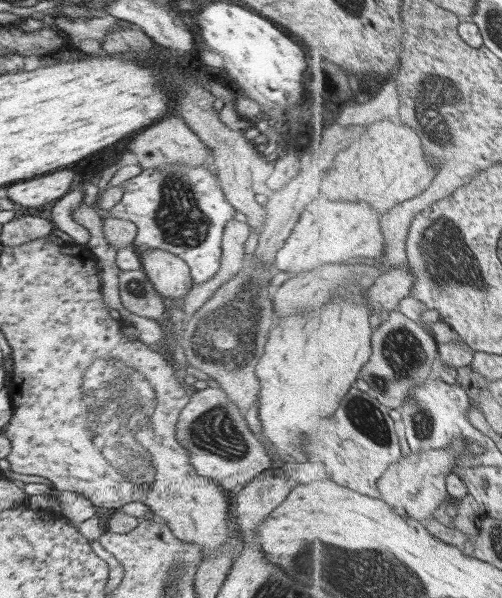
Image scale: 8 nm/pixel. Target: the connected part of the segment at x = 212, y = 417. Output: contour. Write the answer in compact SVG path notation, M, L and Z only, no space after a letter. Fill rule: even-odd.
M221 387L199 390L190 396L190 402L179 415L176 426L176 439L182 447L190 452L190 463L196 467L198 474L208 476L218 483L226 493L235 486L245 486L256 475L270 468L271 457L260 443L260 439L250 431L244 414L239 406L226 397L226 391Z

